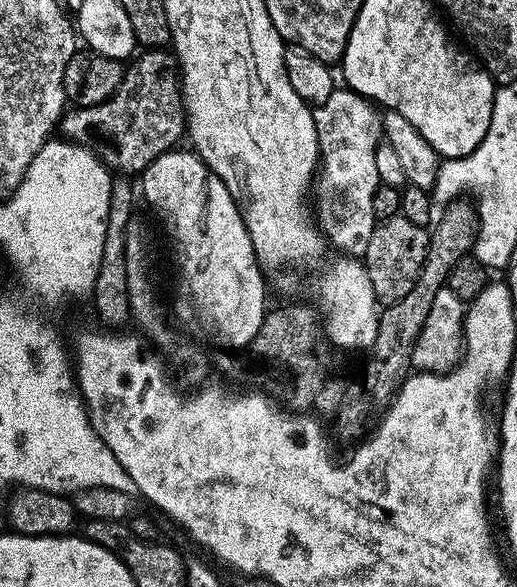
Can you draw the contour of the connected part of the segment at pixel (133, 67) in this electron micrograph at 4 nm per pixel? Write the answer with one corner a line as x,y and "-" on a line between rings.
165,47
142,54
128,62
119,87
103,103
66,108
59,122
64,140
92,149
106,169
121,175
144,173
152,161
170,152
187,133
176,56

